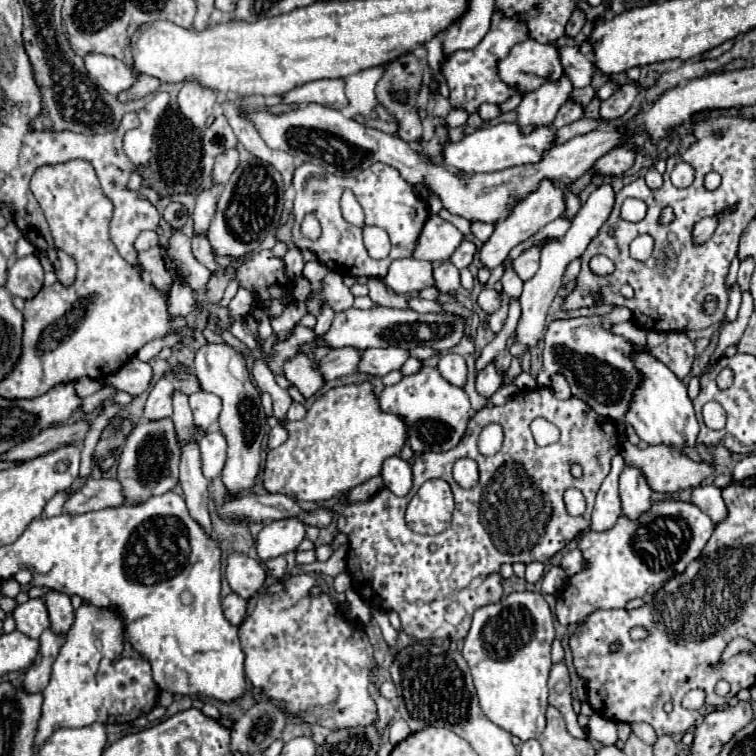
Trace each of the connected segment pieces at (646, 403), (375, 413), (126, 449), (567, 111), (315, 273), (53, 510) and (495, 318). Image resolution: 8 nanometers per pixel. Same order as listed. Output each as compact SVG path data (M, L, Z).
M621 322L613 324L609 332L623 336L633 346L643 348L643 352L633 352L631 360L637 368L637 372L643 376L639 388L635 388L635 396L631 400L631 408L625 412L625 416L617 422L617 426L633 426L637 436L647 444L669 444L669 446L695 446L695 438L699 434L699 424L693 412L693 404L687 396L687 386L683 380L679 380L663 362L655 360L647 348L647 330L639 328L635 322Z
M371 382L339 386L325 392L307 410L307 416L303 420L287 422L285 428L289 432L289 440L267 454L263 470L263 486L271 494L285 494L295 500L323 502L371 480L373 476L379 476L383 460L389 456L397 456L407 442L407 426L403 424L403 418L383 412L379 408L379 400L373 392Z
M141 418L123 446L121 462L117 468L117 480L123 484L127 502L139 504L149 496L157 496L173 490L173 486L179 480L179 456L181 450L179 450L173 422L169 418L155 420L155 422L147 422L145 418Z
M567 100L567 102L561 106L561 110L557 112L557 118L555 118L553 126L555 126L555 128L563 128L563 126L567 126L567 124L571 124L571 122L583 118L583 116L585 116L585 108L583 108L581 104L573 102L573 100Z
M317 260L315 262L307 262L305 268L303 268L303 276L309 278L309 282L313 282L313 284L319 284L325 278L327 272L329 270L321 262L317 262Z
M73 490L57 492L57 494L47 502L47 506L45 506L45 514L47 514L47 516L59 516L59 514L63 512L63 504L65 504L65 500L67 500L71 494L73 494Z
M501 294L503 296L503 306L491 314L491 320L489 320L489 326L491 330L497 334L501 328L503 328L503 322L507 318L507 308L509 308L509 296L507 294Z

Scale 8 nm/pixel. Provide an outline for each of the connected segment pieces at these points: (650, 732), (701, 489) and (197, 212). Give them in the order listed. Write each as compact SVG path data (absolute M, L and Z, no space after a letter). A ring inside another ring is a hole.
M637 722L637 724L631 724L631 730L633 730L633 734L635 734L637 738L641 738L641 740L643 740L645 744L649 744L649 746L653 746L655 740L657 740L657 734L655 734L655 730L653 730L649 724Z
M713 484L695 486L691 492L691 502L695 506L699 506L715 524L727 516L727 506L721 498L721 490Z
M205 188L197 196L197 206L193 210L193 220L195 220L195 234L207 232L217 208L217 198L215 198L215 188Z

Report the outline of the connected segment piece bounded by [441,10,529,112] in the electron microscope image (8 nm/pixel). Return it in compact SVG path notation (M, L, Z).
M495 10L491 18L491 28L485 38L473 50L459 50L447 56L441 64L441 72L449 84L449 102L453 108L461 108L465 112L477 112L481 104L503 104L509 100L517 88L505 84L497 74L497 62L503 60L511 48L523 40L527 40L527 24L523 24L521 16L503 16L503 12Z

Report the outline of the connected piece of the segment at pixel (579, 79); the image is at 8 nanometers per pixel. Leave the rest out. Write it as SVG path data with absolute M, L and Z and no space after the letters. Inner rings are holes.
M575 52L575 54L569 56L565 70L567 70L573 86L583 88L583 86L591 84L593 74L595 74L595 64L591 62L589 56L583 56L581 52Z

